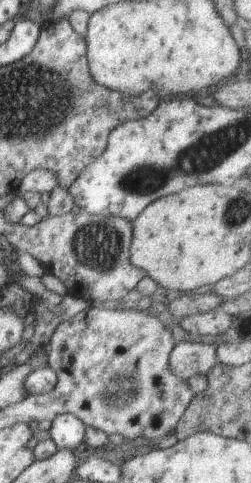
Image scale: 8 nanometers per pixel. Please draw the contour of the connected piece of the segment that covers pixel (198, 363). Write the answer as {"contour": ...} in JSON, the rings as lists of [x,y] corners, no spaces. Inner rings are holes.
{"contour":[[[193,341],[176,342],[168,361],[170,372],[186,381],[196,374],[207,375],[216,364],[217,345]]]}

